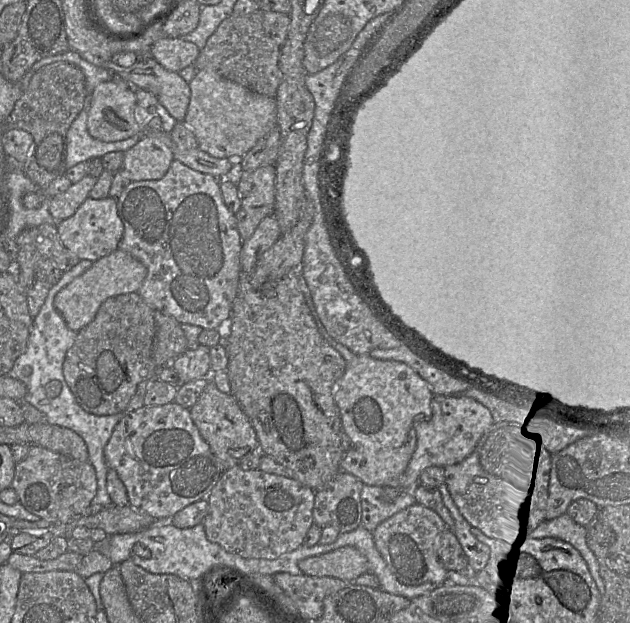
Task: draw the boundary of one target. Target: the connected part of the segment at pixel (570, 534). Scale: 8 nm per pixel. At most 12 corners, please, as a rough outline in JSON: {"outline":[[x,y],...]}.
{"outline":[[568,514],[546,520],[532,535],[570,543],[582,555],[599,591],[605,583],[586,542],[586,527]]}

